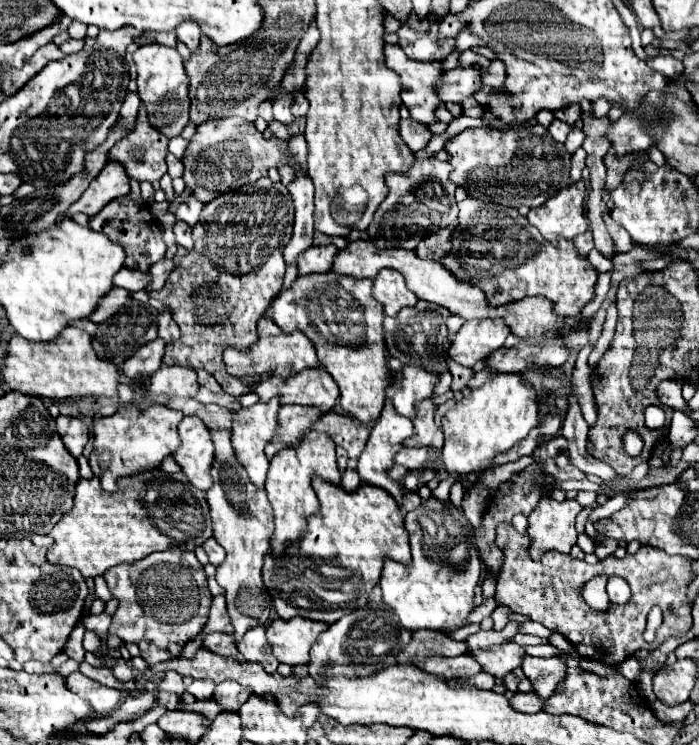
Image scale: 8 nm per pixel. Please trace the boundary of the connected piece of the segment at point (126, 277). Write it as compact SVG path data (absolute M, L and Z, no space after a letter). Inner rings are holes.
M120 269L114 275L114 285L116 287L124 287L130 293L146 289L150 285L150 271L140 271L140 269Z

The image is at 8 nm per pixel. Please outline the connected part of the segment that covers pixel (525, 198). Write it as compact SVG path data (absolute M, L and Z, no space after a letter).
M540 123L532 125L532 129L518 131L464 129L446 143L446 151L450 153L450 163L454 167L454 171L450 173L454 185L462 187L468 193L468 197L480 201L498 201L506 207L526 205L532 209L554 197L558 189L570 185L572 155L566 151L562 143L556 143L550 137L548 129L542 127Z

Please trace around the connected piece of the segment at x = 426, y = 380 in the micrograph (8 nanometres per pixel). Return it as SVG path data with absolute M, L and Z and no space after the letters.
M406 365L402 373L394 373L394 383L388 387L386 397L400 415L412 419L416 417L416 403L432 397L432 387L436 383L438 375Z

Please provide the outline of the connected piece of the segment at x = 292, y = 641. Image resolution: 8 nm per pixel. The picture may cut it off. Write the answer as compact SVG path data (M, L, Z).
M292 617L288 621L274 619L266 625L266 639L270 641L272 653L280 663L300 665L310 661L310 647L324 629L324 623L304 617Z

